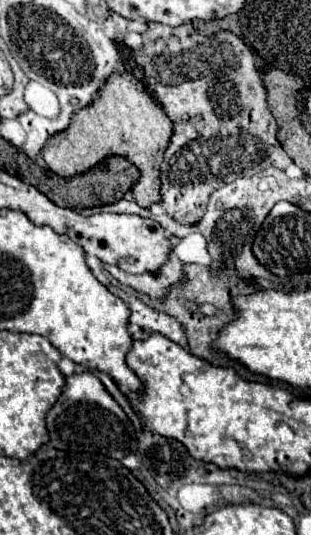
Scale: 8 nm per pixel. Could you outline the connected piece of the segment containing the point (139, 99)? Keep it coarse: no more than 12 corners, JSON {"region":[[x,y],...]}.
{"region":[[112,73],[42,157],[56,175],[124,155],[140,207],[158,203],[172,121]]}

